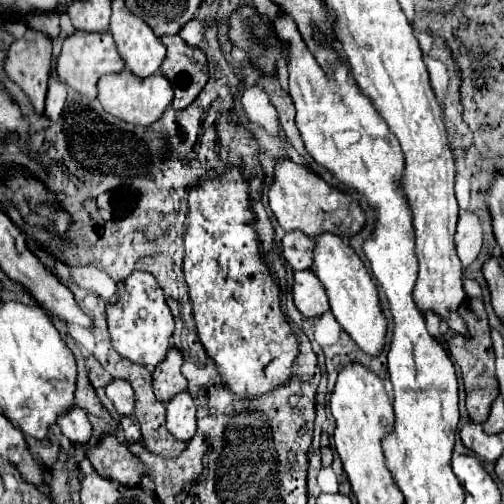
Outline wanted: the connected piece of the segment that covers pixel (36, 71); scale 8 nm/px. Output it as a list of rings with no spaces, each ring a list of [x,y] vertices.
[[[28,29],[24,37],[10,45],[6,73],[30,97],[36,113],[44,111],[46,87],[52,63],[52,41],[48,35]]]

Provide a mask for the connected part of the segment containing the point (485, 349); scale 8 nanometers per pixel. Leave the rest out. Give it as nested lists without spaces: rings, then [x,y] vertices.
[[[480,297],[466,299],[460,307],[460,315],[468,323],[470,339],[464,339],[464,335],[452,331],[444,321],[440,323],[440,329],[442,329],[442,335],[448,343],[452,361],[462,371],[462,381],[464,381],[464,389],[466,389],[466,409],[470,413],[470,421],[484,423],[488,419],[490,407],[500,391],[498,391],[498,379],[496,379],[496,369],[494,369],[494,347],[492,347],[492,337],[490,337],[490,325],[488,325],[488,317],[486,317],[482,299]]]

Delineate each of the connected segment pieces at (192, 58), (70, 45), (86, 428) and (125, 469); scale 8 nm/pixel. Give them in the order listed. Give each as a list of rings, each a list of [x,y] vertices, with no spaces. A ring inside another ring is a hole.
[[[164,35],[166,59],[160,65],[162,75],[174,87],[172,107],[188,107],[208,81],[208,61],[202,49],[186,45],[180,35]]]
[[[74,31],[70,37],[64,39],[62,53],[58,57],[56,71],[60,75],[60,81],[76,89],[78,93],[86,95],[88,99],[94,99],[98,95],[96,83],[106,73],[118,73],[124,69],[124,61],[116,51],[116,43],[112,39],[110,31],[104,33],[88,33],[88,31]]]
[[[72,407],[58,419],[58,427],[64,437],[68,437],[72,443],[86,445],[92,437],[92,425],[86,417],[86,411],[80,407]]]
[[[116,435],[102,437],[100,445],[92,449],[88,457],[100,477],[118,481],[124,487],[140,487],[140,481],[146,475],[144,463],[134,457],[128,445],[118,441]]]

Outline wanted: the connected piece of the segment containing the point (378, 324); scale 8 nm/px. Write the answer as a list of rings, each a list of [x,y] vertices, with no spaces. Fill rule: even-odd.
[[[328,233],[320,235],[316,239],[316,249],[314,249],[314,273],[322,281],[330,297],[332,315],[342,325],[342,329],[356,341],[356,345],[364,353],[368,353],[370,357],[380,355],[386,343],[388,319],[382,313],[376,283],[370,277],[368,269],[364,267],[362,259],[354,253],[354,249],[336,235],[328,235]]]

